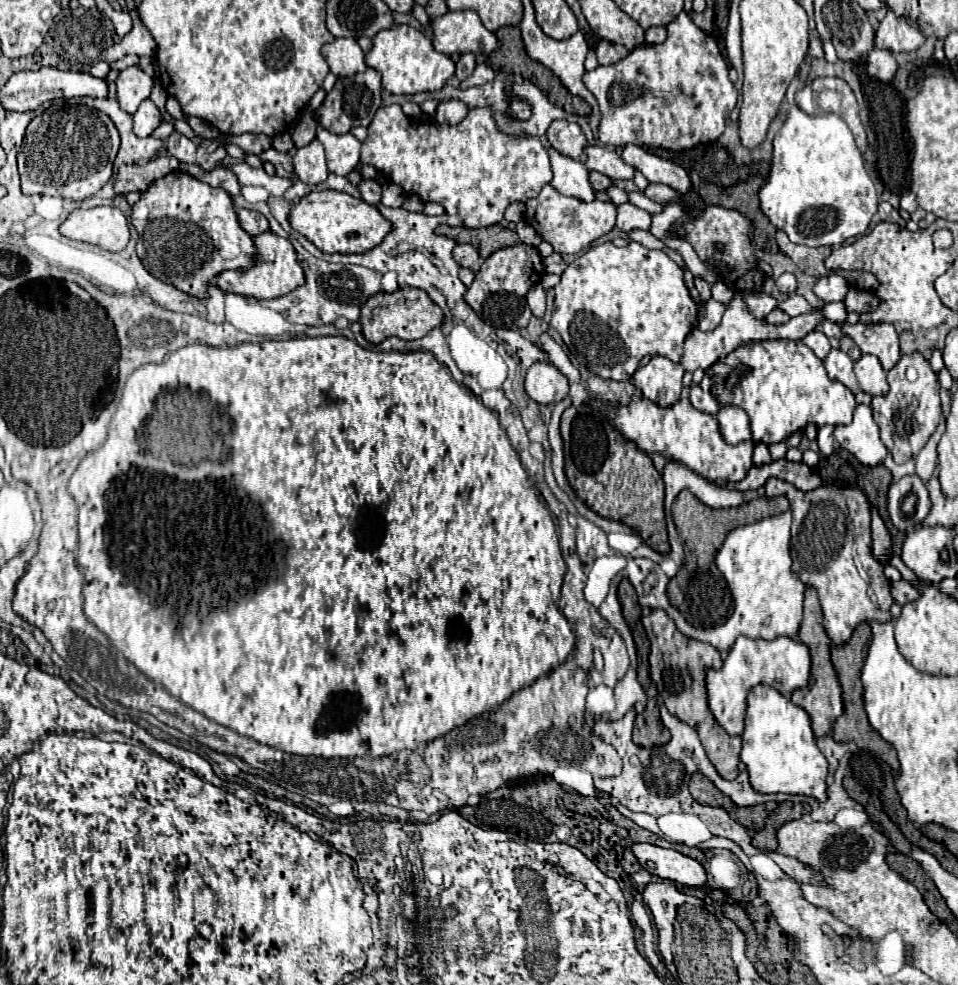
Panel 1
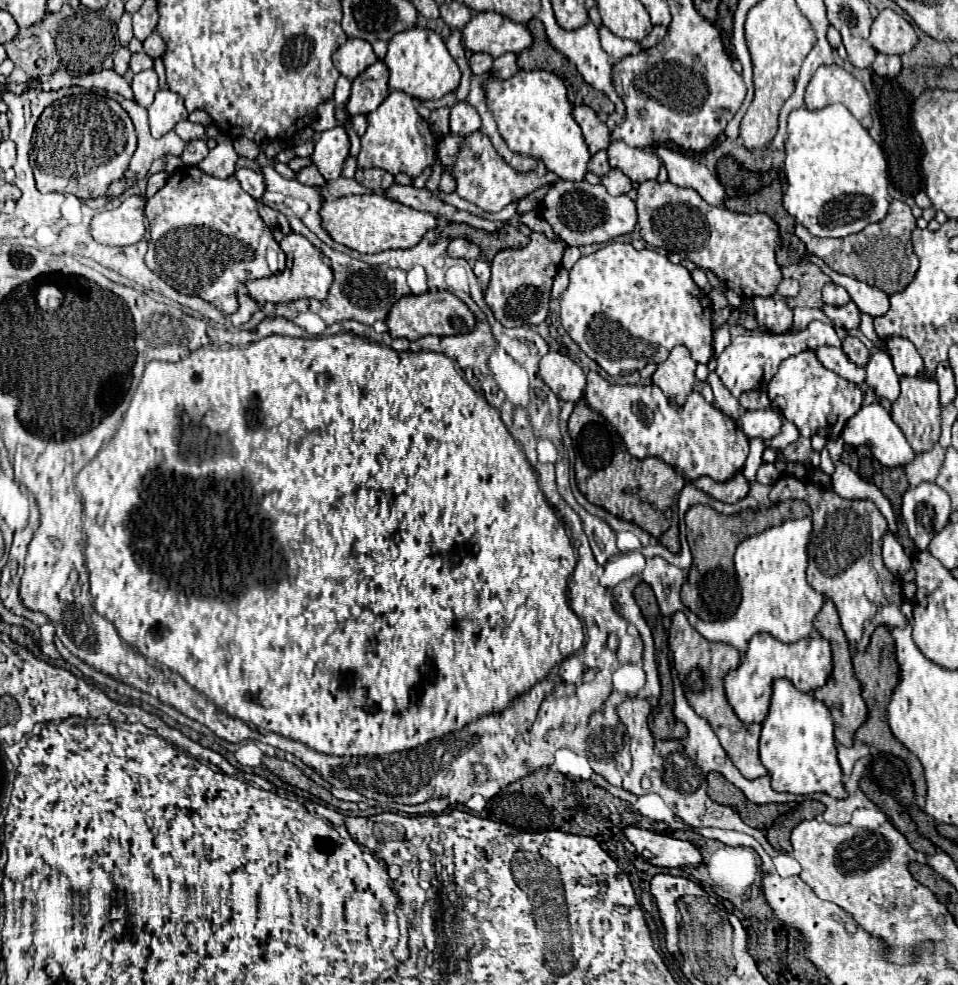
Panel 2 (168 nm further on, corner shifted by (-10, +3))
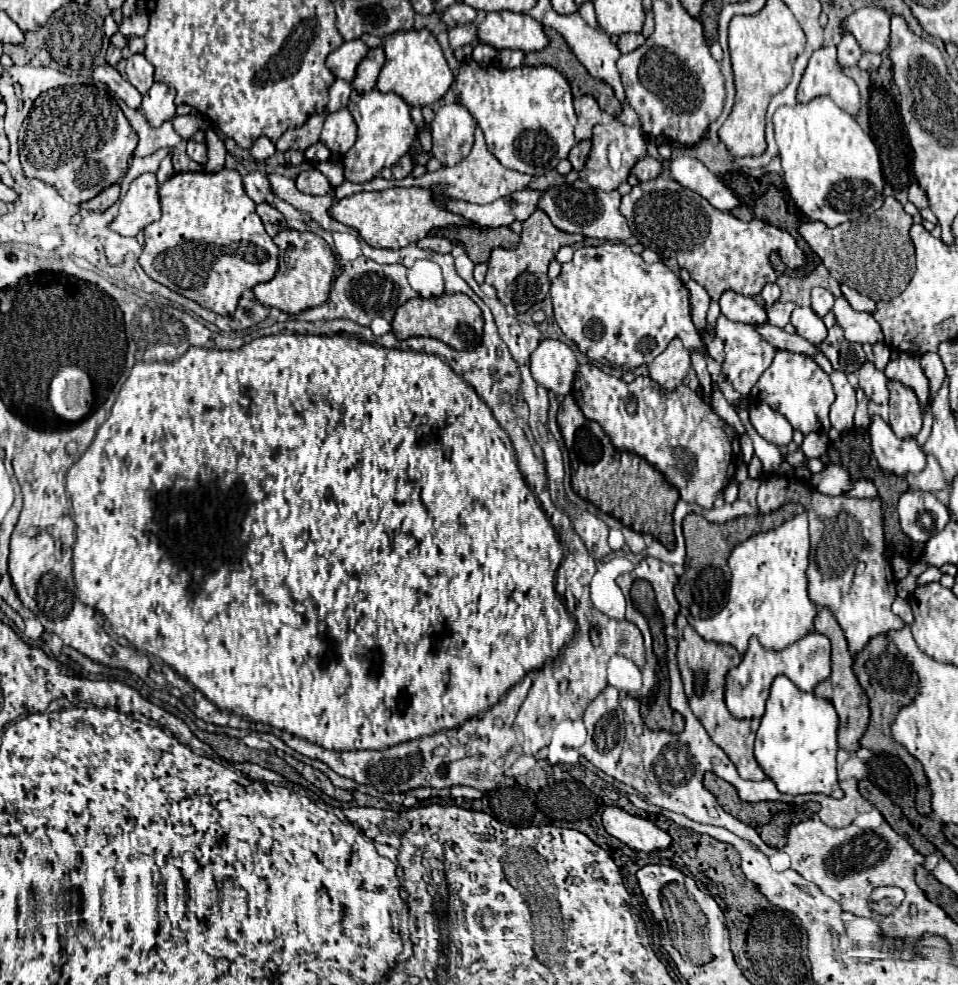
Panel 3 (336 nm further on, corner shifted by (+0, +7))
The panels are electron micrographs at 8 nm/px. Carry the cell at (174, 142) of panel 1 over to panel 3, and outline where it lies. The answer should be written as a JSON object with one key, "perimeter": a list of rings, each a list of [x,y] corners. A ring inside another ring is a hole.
{"perimeter":[[[193,139],[187,141],[187,155],[197,161],[197,163],[205,163],[207,161],[207,147],[205,143],[197,143]]]}

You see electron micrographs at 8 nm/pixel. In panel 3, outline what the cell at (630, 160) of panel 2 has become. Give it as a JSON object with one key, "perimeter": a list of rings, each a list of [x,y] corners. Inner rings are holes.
{"perimeter":[[[643,157],[631,167],[631,175],[635,175],[639,181],[655,179],[661,173],[661,163],[653,157]]]}

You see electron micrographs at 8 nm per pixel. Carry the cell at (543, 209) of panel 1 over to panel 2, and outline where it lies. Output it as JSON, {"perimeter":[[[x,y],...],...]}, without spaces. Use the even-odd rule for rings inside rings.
{"perimeter":[[[559,181],[551,185],[549,193],[543,199],[541,209],[543,219],[553,227],[553,231],[573,247],[605,243],[619,235],[633,233],[637,225],[637,209],[629,195],[609,195],[603,185],[591,185],[587,181]]]}

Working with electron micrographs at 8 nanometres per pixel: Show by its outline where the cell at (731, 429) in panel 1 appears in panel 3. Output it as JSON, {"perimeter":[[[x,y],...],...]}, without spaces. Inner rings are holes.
{"perimeter":[[[765,403],[751,405],[751,409],[749,409],[749,421],[751,421],[751,425],[755,427],[755,431],[763,439],[775,443],[777,447],[787,445],[793,439],[793,427],[789,425],[789,421],[785,417],[781,417],[781,413],[773,411]]]}

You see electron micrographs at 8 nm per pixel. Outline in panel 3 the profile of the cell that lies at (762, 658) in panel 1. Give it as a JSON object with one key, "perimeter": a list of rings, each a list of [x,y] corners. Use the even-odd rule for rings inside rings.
{"perimeter":[[[811,633],[805,635],[803,639],[791,643],[789,647],[781,651],[767,651],[761,647],[761,643],[751,637],[749,647],[741,659],[741,663],[727,673],[725,679],[725,703],[727,709],[737,717],[737,719],[751,719],[751,717],[763,717],[765,713],[765,701],[769,695],[769,687],[777,675],[789,677],[801,691],[813,691],[813,687],[821,681],[825,681],[831,673],[829,667],[829,639],[821,633]]]}

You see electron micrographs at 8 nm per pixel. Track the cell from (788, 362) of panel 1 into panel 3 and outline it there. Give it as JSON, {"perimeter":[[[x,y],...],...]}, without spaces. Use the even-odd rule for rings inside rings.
{"perimeter":[[[777,351],[771,367],[761,375],[755,385],[759,401],[767,401],[775,411],[779,411],[793,429],[807,433],[827,433],[829,425],[829,407],[835,401],[835,391],[829,381],[829,375],[807,355],[797,355],[789,351]]]}

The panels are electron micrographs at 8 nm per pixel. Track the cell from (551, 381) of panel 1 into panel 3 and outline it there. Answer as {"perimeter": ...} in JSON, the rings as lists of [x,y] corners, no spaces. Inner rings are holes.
{"perimeter":[[[545,339],[531,353],[531,373],[539,385],[555,395],[567,395],[577,371],[575,353],[561,341]]]}

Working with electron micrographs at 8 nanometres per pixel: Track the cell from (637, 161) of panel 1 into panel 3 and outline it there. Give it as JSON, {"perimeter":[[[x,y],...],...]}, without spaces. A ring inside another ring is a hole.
{"perimeter":[[[675,157],[671,159],[671,177],[683,187],[693,189],[701,197],[705,197],[715,209],[731,211],[739,205],[739,199],[725,187],[701,161],[691,157]]]}

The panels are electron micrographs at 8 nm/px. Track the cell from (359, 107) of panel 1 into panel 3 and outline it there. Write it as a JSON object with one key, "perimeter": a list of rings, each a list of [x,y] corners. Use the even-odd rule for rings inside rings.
{"perimeter":[[[381,47],[369,49],[367,57],[357,67],[357,73],[355,73],[355,79],[351,81],[351,87],[357,93],[361,93],[361,95],[363,93],[369,93],[375,87],[375,83],[377,83],[377,75],[379,75],[383,63],[385,63],[383,49]]]}

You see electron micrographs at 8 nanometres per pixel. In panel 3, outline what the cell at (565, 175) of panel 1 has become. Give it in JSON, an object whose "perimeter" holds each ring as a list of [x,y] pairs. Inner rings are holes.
{"perimeter":[[[465,59],[457,73],[457,97],[475,117],[485,133],[489,151],[509,169],[539,177],[541,167],[555,169],[575,147],[573,127],[577,123],[567,79],[553,67],[501,69],[495,63],[477,65]]]}

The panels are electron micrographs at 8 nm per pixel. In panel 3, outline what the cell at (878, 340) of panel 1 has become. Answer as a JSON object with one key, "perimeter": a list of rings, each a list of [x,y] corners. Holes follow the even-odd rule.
{"perimeter":[[[897,353],[897,359],[891,359],[889,365],[885,367],[885,375],[887,375],[887,379],[901,381],[903,385],[911,387],[917,393],[921,407],[927,403],[929,385],[927,385],[927,377],[921,369],[919,357],[913,357],[913,353]]]}

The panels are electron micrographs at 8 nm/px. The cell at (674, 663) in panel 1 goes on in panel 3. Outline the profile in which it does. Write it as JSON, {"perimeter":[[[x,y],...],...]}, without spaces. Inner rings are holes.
{"perimeter":[[[683,615],[677,617],[675,627],[677,627],[677,665],[681,671],[681,679],[685,685],[685,695],[689,699],[691,711],[703,723],[709,737],[727,753],[727,757],[733,761],[733,765],[737,767],[743,779],[753,779],[753,781],[765,779],[765,773],[755,761],[754,755],[754,741],[760,719],[735,719],[729,713],[723,699],[725,673],[731,669],[731,665],[733,667],[739,665],[742,657],[740,658],[739,653],[731,645],[717,645],[714,642],[703,641]]]}

